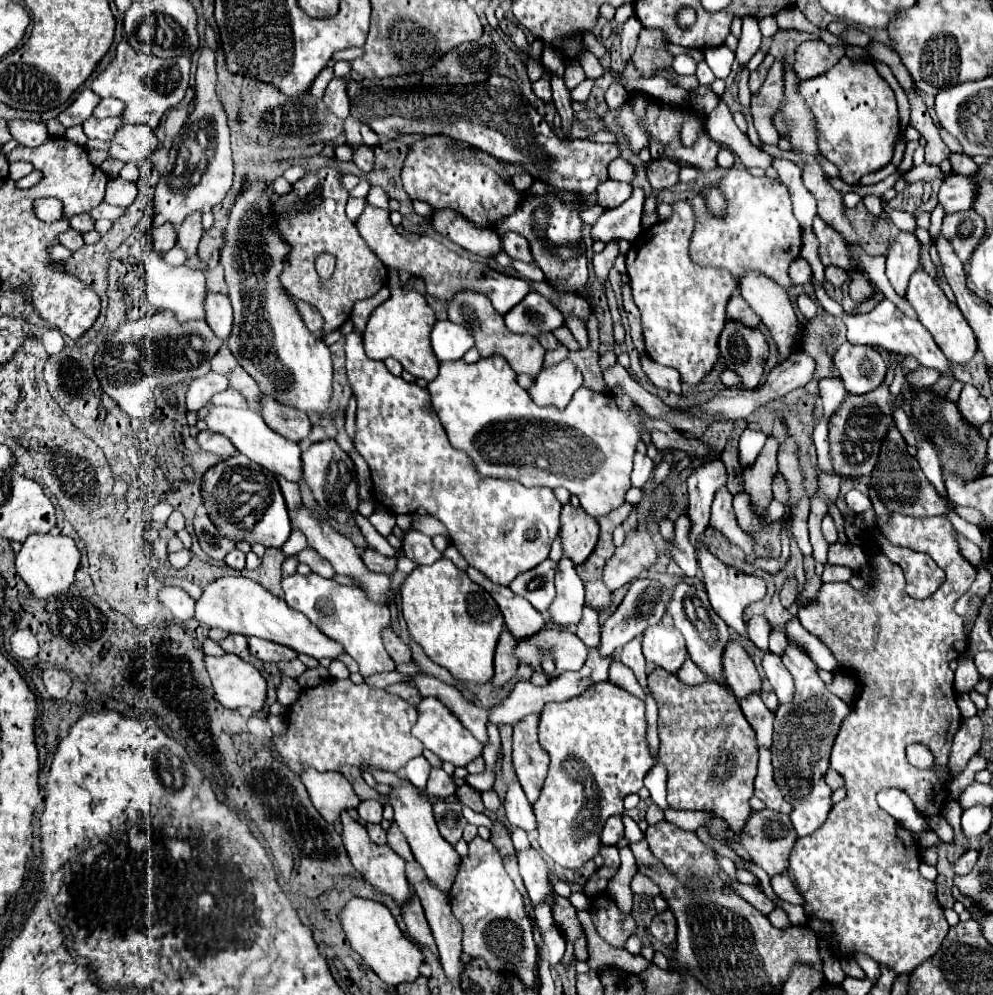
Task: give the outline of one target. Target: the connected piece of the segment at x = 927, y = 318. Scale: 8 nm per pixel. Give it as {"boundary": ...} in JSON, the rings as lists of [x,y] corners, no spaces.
{"boundary":[[[919,269],[911,275],[905,299],[911,303],[911,307],[915,309],[917,317],[919,317],[919,321],[923,323],[923,327],[927,327],[927,331],[933,335],[935,343],[939,345],[939,349],[947,355],[947,359],[951,363],[965,363],[975,355],[975,351],[977,351],[975,333],[971,331],[969,323],[963,317],[963,313],[959,311],[957,305],[953,305],[945,297],[945,293],[937,285],[937,281],[931,275],[927,275],[923,269]]]}

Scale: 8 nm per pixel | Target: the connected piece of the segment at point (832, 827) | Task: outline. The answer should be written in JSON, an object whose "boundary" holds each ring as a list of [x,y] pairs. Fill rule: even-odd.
{"boundary":[[[889,513],[887,521],[875,515],[875,527],[893,545],[929,553],[935,563],[941,563],[947,579],[927,601],[917,601],[905,591],[903,571],[883,555],[875,541],[869,541],[865,543],[865,549],[869,551],[869,565],[877,577],[875,583],[867,585],[863,591],[849,589],[849,583],[823,583],[817,595],[799,609],[797,617],[801,625],[827,645],[841,671],[855,673],[855,677],[861,681],[861,691],[851,709],[851,715],[847,715],[839,727],[839,735],[835,737],[829,759],[829,767],[835,769],[845,781],[847,797],[829,811],[827,821],[813,835],[797,839],[789,855],[789,873],[793,875],[797,891],[805,899],[803,909],[807,919],[821,919],[831,925],[829,943],[837,957],[863,953],[875,959],[879,965],[893,969],[895,975],[909,975],[919,963],[935,955],[943,937],[947,935],[949,925],[941,915],[941,907],[937,905],[935,883],[927,881],[919,873],[921,857],[911,831],[899,827],[891,815],[881,811],[875,795],[881,787],[899,787],[911,797],[915,809],[923,817],[939,815],[943,803],[947,801],[951,743],[961,725],[949,661],[959,659],[967,651],[969,639],[965,623],[961,623],[961,617],[953,613],[953,603],[971,587],[977,571],[961,555],[957,531],[947,517],[907,517],[901,513]],[[909,743],[927,745],[935,757],[933,767],[915,769],[905,759],[905,747]]]}

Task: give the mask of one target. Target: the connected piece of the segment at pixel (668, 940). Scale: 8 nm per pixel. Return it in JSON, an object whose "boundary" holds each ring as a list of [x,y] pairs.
{"boundary":[[[667,907],[663,913],[657,913],[649,925],[649,933],[659,939],[665,945],[673,945],[675,941],[675,933],[677,933],[677,925],[675,925],[675,917],[671,913],[671,909]]]}

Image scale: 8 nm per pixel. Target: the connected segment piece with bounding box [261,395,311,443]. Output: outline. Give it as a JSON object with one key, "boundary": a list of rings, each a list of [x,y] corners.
{"boundary":[[[263,395],[261,403],[263,403],[261,415],[273,431],[277,431],[279,435],[283,435],[285,439],[291,439],[295,443],[301,443],[305,437],[309,437],[311,423],[305,413],[295,411],[291,407],[283,407],[269,395]]]}

